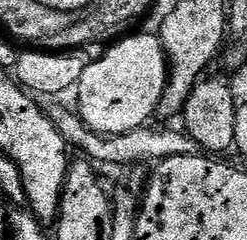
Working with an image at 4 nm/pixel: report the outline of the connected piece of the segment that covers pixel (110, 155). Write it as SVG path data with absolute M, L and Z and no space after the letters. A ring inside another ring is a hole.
M50 100L45 103L44 109L48 120L52 120L52 124L56 124L56 132L60 132L60 136L64 136L67 147L83 150L85 157L91 163L98 162L115 162L118 166L130 166L133 162L150 162L149 164L157 164L171 158L172 156L196 156L202 154L203 149L200 144L196 144L196 140L192 140L192 136L186 133L185 129L169 130L166 126L144 125L136 128L132 132L120 132L119 134L101 134L95 130L89 130L82 118L73 109L70 110L66 106L61 106L61 101Z

